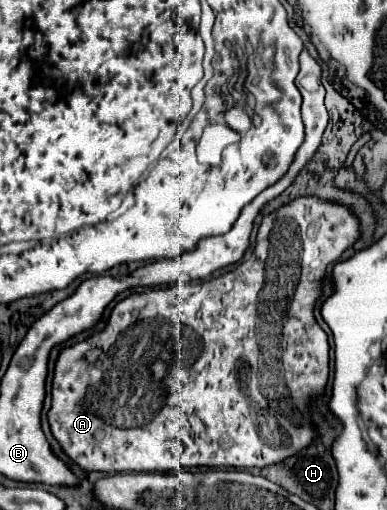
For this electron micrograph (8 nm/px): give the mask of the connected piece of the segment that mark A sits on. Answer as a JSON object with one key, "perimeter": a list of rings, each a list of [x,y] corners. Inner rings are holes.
{"perimeter":[[[299,197],[285,207],[279,207],[275,213],[267,215],[257,233],[257,247],[253,255],[241,263],[235,271],[229,271],[213,281],[194,281],[167,287],[152,287],[145,293],[133,293],[127,299],[119,301],[107,327],[101,333],[91,335],[89,339],[71,345],[61,351],[55,377],[53,377],[53,403],[49,411],[49,425],[53,437],[59,441],[63,453],[75,461],[83,471],[103,471],[103,473],[149,473],[149,471],[175,471],[181,467],[267,467],[279,463],[291,453],[307,447],[315,435],[311,425],[311,415],[307,409],[309,397],[319,395],[327,383],[329,375],[329,343],[327,333],[317,325],[313,317],[313,305],[321,295],[321,279],[331,261],[337,261],[341,253],[353,245],[359,237],[359,223],[347,207],[321,201],[317,197]],[[91,349],[101,349],[101,355],[93,365],[87,365],[85,355]],[[281,363],[287,389],[281,389]]]}

